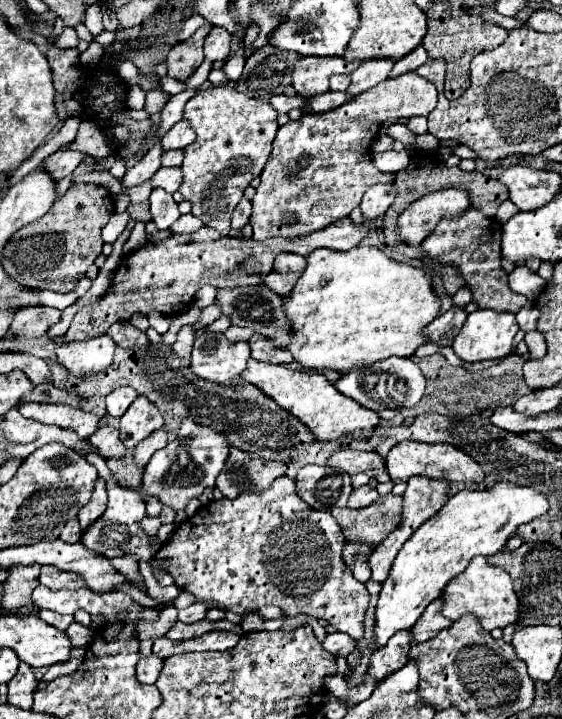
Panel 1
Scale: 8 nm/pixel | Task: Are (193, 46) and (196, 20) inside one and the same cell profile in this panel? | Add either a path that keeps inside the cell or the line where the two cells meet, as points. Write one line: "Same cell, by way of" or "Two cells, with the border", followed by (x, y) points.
Two cells, with the border (173, 44), (189, 39), (199, 27), (202, 27), (209, 21)

